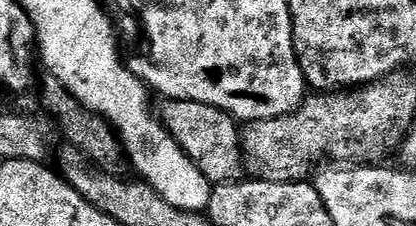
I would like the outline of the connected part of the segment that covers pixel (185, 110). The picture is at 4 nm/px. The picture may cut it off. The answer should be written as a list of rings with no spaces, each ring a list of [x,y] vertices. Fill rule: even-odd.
[[[166,99],[163,104],[162,111],[160,110],[162,126],[178,142],[180,149],[184,149],[184,153],[193,161],[196,169],[204,173],[211,185],[232,183],[243,178],[244,156],[239,120],[200,101]]]

